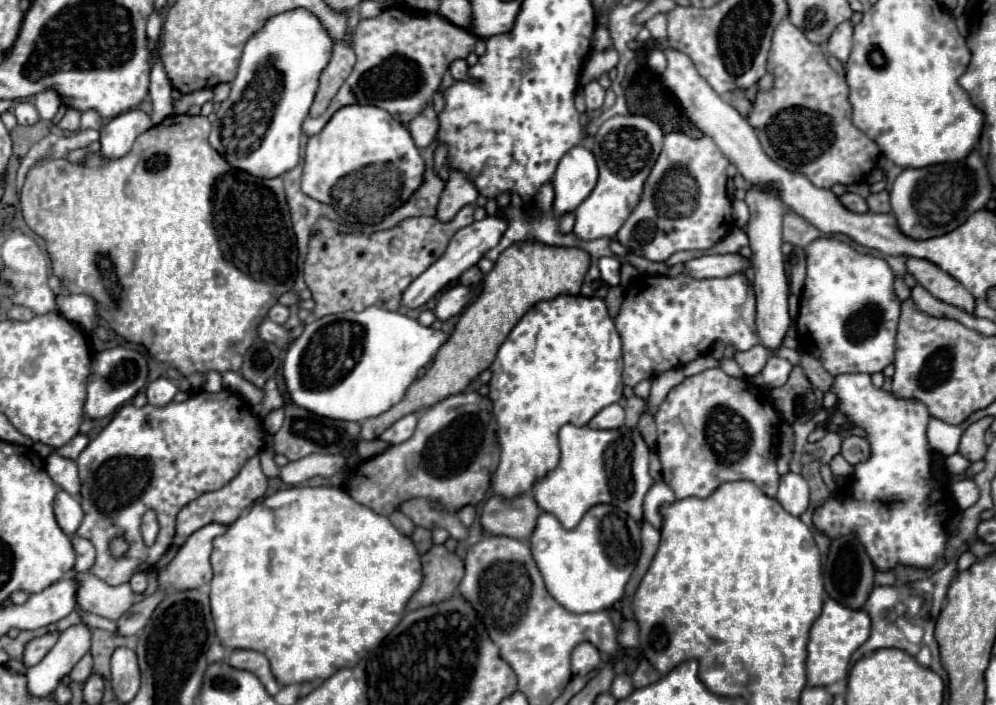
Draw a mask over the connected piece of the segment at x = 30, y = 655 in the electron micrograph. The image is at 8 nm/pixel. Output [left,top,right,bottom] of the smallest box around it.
[24,632,60,668]

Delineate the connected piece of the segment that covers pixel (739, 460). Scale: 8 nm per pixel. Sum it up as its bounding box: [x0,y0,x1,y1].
[656,368,780,498]

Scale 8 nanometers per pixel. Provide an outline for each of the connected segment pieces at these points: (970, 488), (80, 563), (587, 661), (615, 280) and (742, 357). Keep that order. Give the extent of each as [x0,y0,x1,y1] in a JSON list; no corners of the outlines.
[[950,478,980,510],[72,536,96,572],[572,642,600,676],[598,256,622,286],[734,344,770,376]]

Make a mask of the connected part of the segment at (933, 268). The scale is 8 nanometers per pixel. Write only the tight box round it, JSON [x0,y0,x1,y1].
[906,258,976,314]

